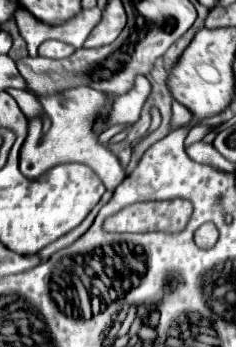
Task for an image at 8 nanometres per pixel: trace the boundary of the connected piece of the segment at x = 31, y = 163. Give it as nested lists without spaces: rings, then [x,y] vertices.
[[[73,86],[69,90],[61,90],[55,94],[39,96],[39,104],[43,106],[43,112],[47,120],[41,116],[35,116],[29,120],[29,134],[21,147],[19,168],[27,178],[39,178],[39,174],[47,172],[47,168],[63,164],[63,162],[81,162],[87,164],[99,174],[107,190],[115,190],[125,180],[125,168],[121,166],[119,156],[109,148],[99,144],[95,136],[91,136],[91,130],[87,130],[87,118],[99,110],[99,102],[103,102],[107,94],[93,90],[89,86]]]

